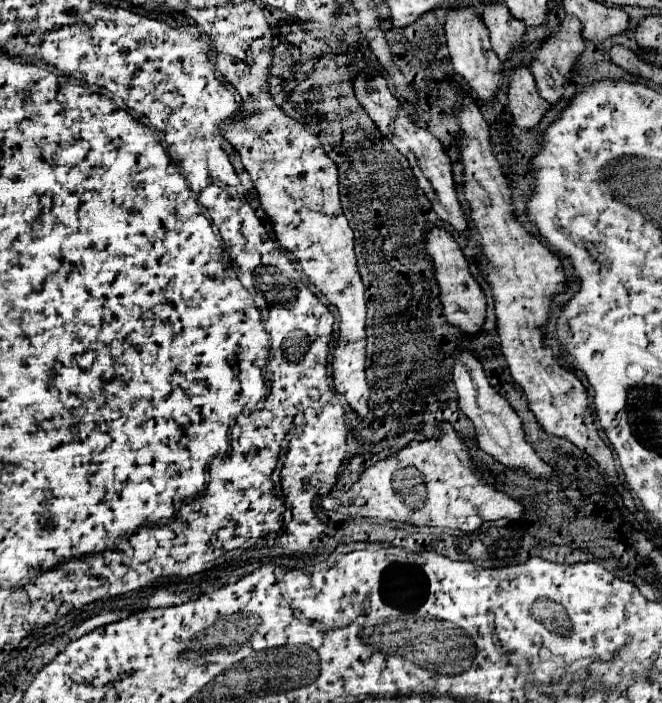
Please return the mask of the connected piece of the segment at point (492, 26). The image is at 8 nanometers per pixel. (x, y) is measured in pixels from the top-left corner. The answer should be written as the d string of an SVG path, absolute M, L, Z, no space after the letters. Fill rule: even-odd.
M504 2L496 4L484 4L482 8L482 20L490 30L490 44L500 62L506 62L512 52L516 52L524 44L526 26L512 18L510 10Z

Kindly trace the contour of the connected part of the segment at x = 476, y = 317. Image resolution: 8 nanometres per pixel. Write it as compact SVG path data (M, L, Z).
M432 228L426 232L426 252L434 260L436 266L436 278L440 284L440 300L444 306L446 320L460 328L466 338L474 338L482 332L484 320L486 320L486 294L482 292L480 284L470 274L470 266L460 250L460 246L454 242L454 238L440 228Z

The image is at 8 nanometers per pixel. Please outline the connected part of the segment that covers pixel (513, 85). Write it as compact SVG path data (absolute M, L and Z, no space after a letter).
M526 66L510 70L508 76L512 78L508 88L508 100L514 124L520 126L522 130L532 130L540 124L542 116L552 108L552 104L538 94L534 76Z

